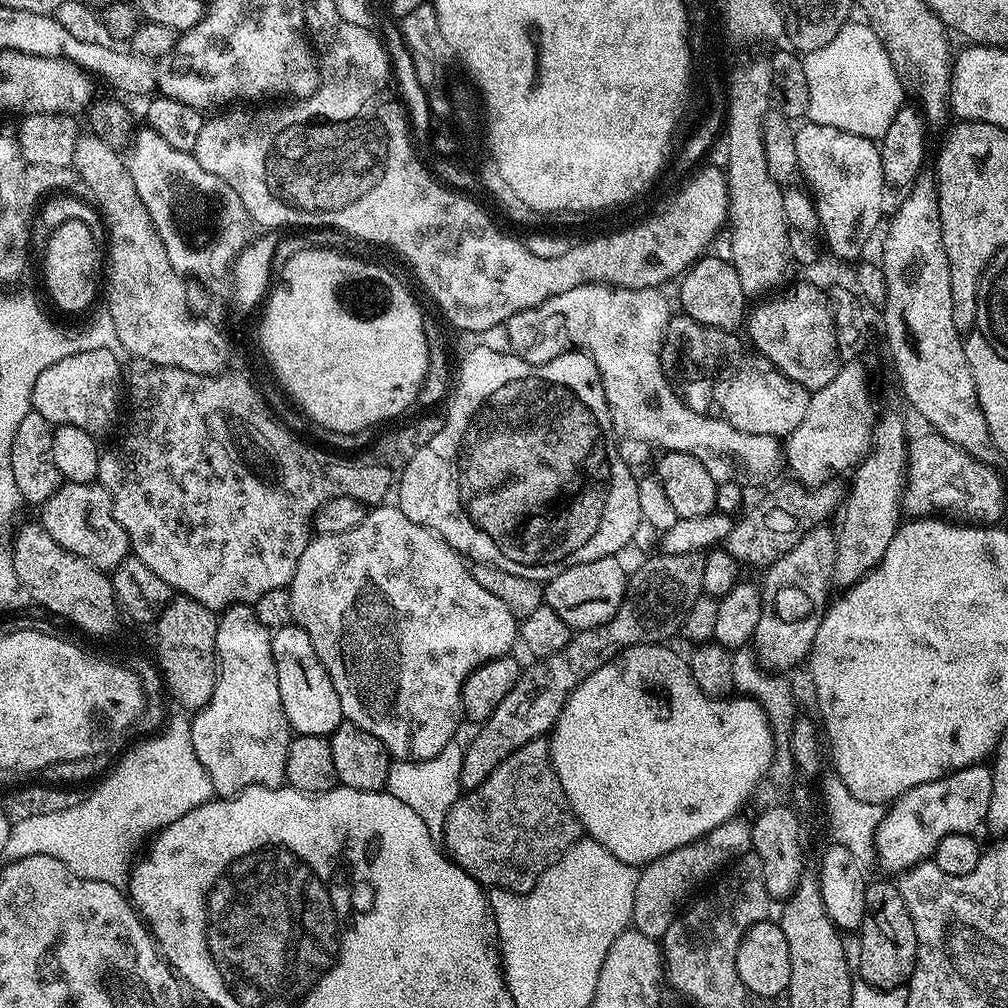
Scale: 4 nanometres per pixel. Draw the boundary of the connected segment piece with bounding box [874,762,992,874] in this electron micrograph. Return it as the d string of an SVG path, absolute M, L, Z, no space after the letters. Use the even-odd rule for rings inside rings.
M987 763L972 764L968 768L959 768L956 772L952 772L948 776L944 776L940 780L934 782L926 782L922 786L914 786L910 790L906 790L896 800L891 801L887 805L882 822L876 831L876 846L874 849L875 859L880 859L880 864L888 872L896 872L895 874L903 873L905 870L912 868L916 864L921 864L922 861L935 857L936 847L942 838L946 838L946 834L956 834L958 832L970 832L973 834L979 833L980 827L985 827L988 818L988 807L990 806L990 790L992 789L992 770Z

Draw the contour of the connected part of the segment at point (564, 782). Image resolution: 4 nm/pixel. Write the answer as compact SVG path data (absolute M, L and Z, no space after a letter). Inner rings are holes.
M639 644L622 650L614 659L606 662L606 666L594 670L594 674L587 676L583 684L579 684L570 694L564 709L556 719L548 745L552 768L556 771L558 782L566 794L568 807L580 819L581 829L591 839L606 846L606 850L610 850L614 858L624 860L633 866L644 866L666 852L678 850L679 847L702 838L705 831L712 831L735 817L740 812L739 808L751 798L752 788L765 783L770 763L769 725L767 714L763 712L759 702L740 694L721 700L714 696L705 696L697 689L694 674L688 671L687 659L681 656L680 660L678 653L664 650L666 650L664 644Z

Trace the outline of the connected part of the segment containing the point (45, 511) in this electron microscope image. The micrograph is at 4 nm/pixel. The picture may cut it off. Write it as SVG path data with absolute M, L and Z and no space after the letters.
M99 482L90 484L61 483L60 488L39 509L39 523L50 538L70 554L84 559L101 570L116 568L130 554L126 530L114 518L110 494Z

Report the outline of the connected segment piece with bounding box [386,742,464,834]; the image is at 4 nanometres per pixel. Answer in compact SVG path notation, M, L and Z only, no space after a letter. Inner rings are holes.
M453 742L446 745L434 758L425 760L396 760L388 765L388 783L386 790L394 798L406 802L422 822L426 822L426 830L433 834L443 833L448 812L455 800L462 795L460 787L460 771L464 748Z

